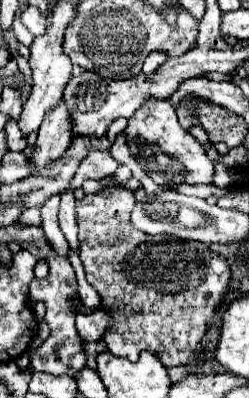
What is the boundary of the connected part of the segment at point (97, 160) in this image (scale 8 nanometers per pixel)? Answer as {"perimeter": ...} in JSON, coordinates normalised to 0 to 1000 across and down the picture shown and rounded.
{"perimeter":[[[365,374],[341,394],[341,405],[325,405],[301,445],[285,450],[277,470],[253,475],[253,485],[301,480],[333,465],[333,455],[349,450],[422,450],[422,445],[454,445],[462,425],[470,425],[470,405],[446,394],[438,379],[398,379],[398,374]]]}

